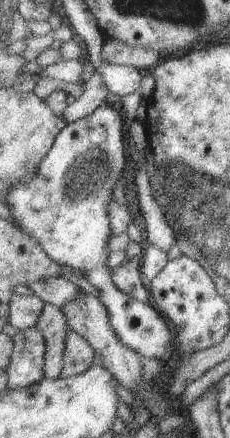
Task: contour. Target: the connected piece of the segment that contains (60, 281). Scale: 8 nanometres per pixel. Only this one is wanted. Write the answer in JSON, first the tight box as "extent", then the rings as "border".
{"extent":[29,277,83,309],"border":[[[53,277],[49,280],[37,280],[29,287],[34,295],[39,296],[45,303],[56,305],[64,309],[69,302],[77,300],[83,290],[62,277]]]}

